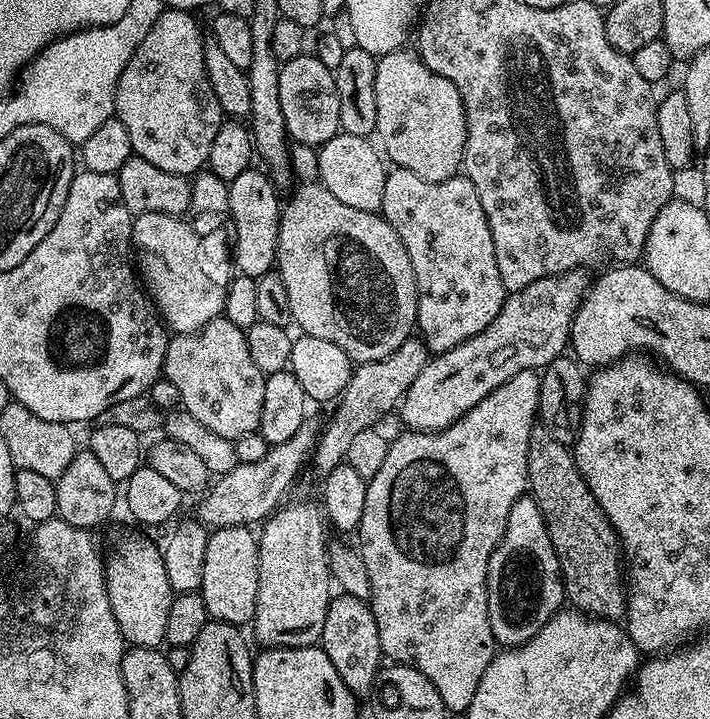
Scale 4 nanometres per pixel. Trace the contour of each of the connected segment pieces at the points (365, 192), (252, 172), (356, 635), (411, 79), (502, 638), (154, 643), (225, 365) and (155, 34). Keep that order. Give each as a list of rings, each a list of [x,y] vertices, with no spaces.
[[[339,132],[333,135],[317,149],[319,174],[318,178],[324,188],[330,190],[343,205],[356,210],[377,212],[382,204],[387,169],[379,149],[369,137],[348,135]]]
[[[259,167],[247,168],[238,178],[231,180],[228,186],[230,194],[230,228],[236,231],[236,244],[231,245],[230,251],[234,268],[242,276],[265,276],[273,271],[276,263],[276,247],[278,246],[278,230],[280,229],[280,210],[282,196],[276,193],[272,185],[273,177],[259,172]]]
[[[346,593],[335,595],[328,604],[320,647],[330,658],[330,662],[333,663],[348,689],[357,696],[363,696],[363,694],[366,696],[371,693],[373,683],[382,667],[384,655],[378,637],[377,620],[367,601]]]
[[[387,52],[376,61],[374,94],[378,102],[378,122],[375,135],[380,136],[378,144],[383,155],[389,161],[392,159],[395,167],[410,170],[410,174],[418,174],[418,178],[426,182],[446,182],[461,171],[464,162],[464,147],[468,137],[464,103],[458,94],[458,86],[454,86],[450,78],[442,78],[442,74],[423,64],[419,55],[409,52]]]
[[[522,495],[514,506],[510,506],[506,530],[488,567],[488,617],[497,645],[517,648],[525,644],[550,622],[552,615],[561,611],[565,600],[560,563],[550,542],[542,510],[538,510],[538,502],[532,495]]]
[[[120,536],[116,542],[116,552],[107,553],[104,566],[110,610],[129,645],[159,649],[165,643],[166,614],[170,614],[174,595],[170,578],[166,578],[164,553],[140,536]]]
[[[224,315],[215,316],[199,332],[173,335],[168,341],[162,376],[176,387],[183,411],[194,414],[214,434],[235,442],[259,429],[265,374],[250,358],[247,331],[234,326]]]
[[[165,7],[118,78],[114,113],[126,126],[135,155],[166,174],[189,178],[207,165],[214,134],[226,119],[206,74],[206,37],[192,16],[191,11]]]

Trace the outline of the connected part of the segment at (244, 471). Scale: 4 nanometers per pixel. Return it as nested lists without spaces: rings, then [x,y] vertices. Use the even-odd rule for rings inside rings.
[[[306,422],[298,429],[298,434],[294,434],[294,438],[281,444],[271,445],[268,453],[263,458],[258,458],[258,462],[245,464],[237,462],[229,472],[223,473],[217,479],[220,480],[217,484],[215,481],[199,497],[199,500],[201,499],[200,513],[198,513],[200,523],[215,530],[230,526],[256,526],[267,520],[289,495],[288,487],[295,482],[300,466],[305,461],[306,463],[309,461],[317,439],[318,428],[315,428],[312,422]]]

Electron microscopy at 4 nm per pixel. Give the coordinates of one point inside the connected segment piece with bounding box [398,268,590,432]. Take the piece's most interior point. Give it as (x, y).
(534, 326)

